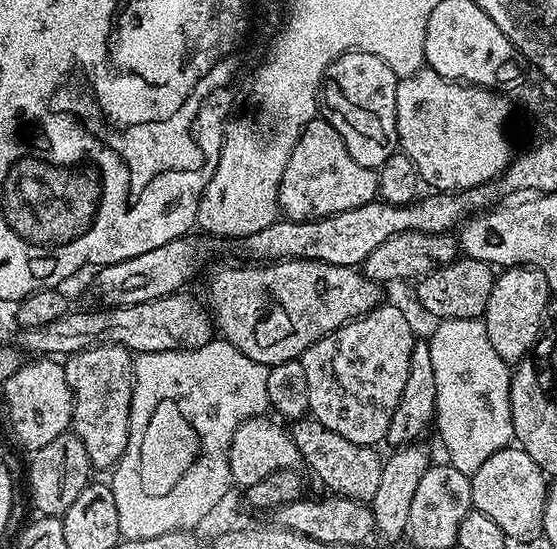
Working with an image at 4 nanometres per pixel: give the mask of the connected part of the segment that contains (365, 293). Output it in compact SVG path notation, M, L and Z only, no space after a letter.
M307 259L236 264L214 271L213 278L209 281L207 308L220 336L230 341L239 351L243 351L247 359L255 359L255 363L270 366L296 361L305 354L307 347L311 347L331 331L343 327L348 321L364 317L383 301L382 286L367 279L364 272L351 265L336 265Z

